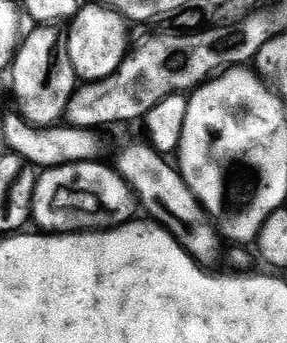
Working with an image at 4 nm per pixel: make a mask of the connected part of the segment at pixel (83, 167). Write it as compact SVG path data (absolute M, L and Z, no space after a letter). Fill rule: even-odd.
M99 160L79 161L69 165L59 165L53 169L45 169L37 176L32 200L32 221L41 230L52 235L62 233L95 233L106 229L117 229L119 225L126 225L138 213L136 193L124 182L109 164L99 165Z

